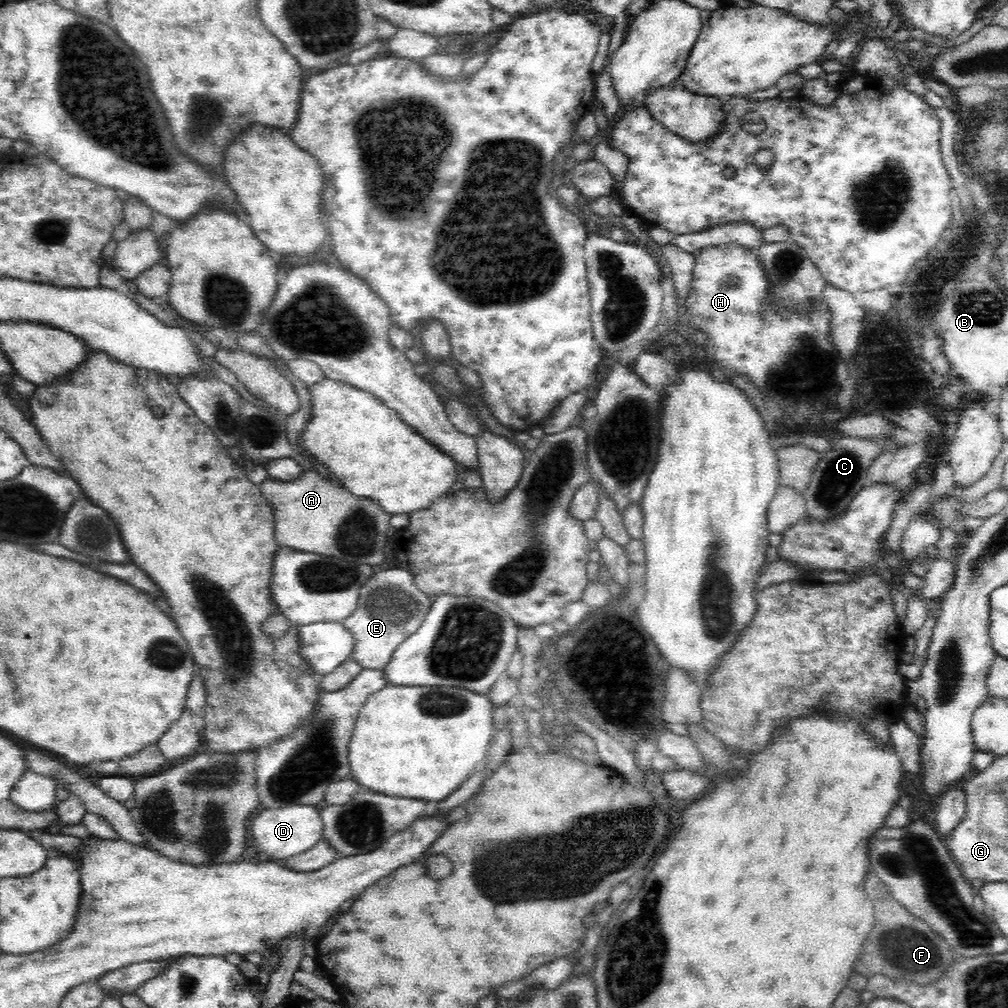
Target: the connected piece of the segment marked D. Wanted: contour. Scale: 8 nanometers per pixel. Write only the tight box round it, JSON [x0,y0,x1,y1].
[252,804,324,860]

